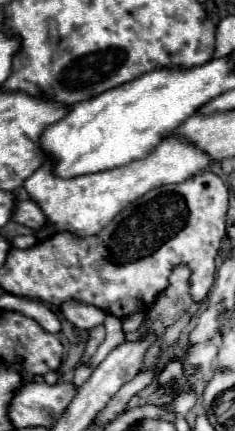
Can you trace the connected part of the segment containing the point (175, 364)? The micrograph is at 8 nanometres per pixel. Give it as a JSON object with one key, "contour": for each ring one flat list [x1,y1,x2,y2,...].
{"contour":[[171,360,171,362,167,362,165,366,163,366,163,370,161,370,161,374,159,374,159,382,167,388,167,392,171,392,171,388,173,388,173,380,179,380,179,378,183,378,185,374,183,374,183,364,181,364,181,360]]}

